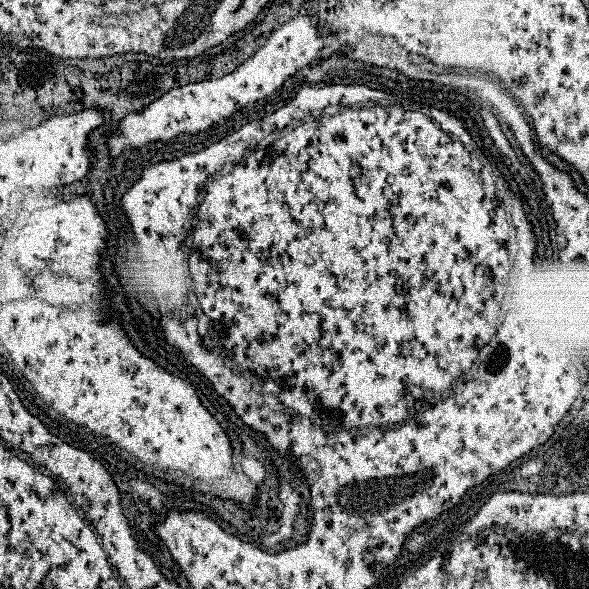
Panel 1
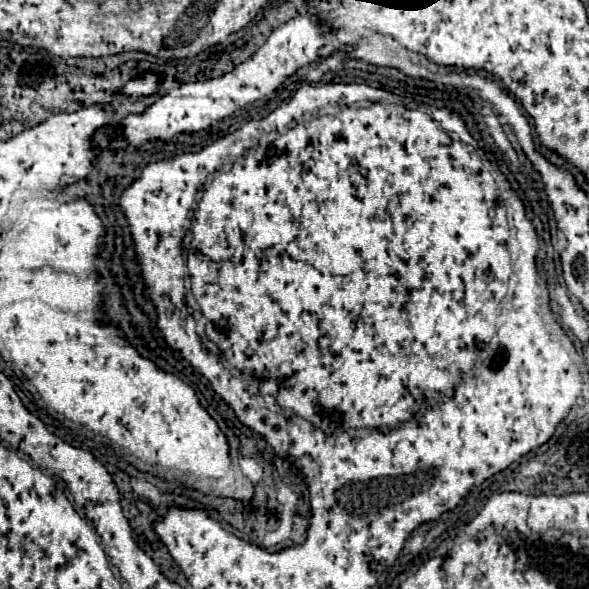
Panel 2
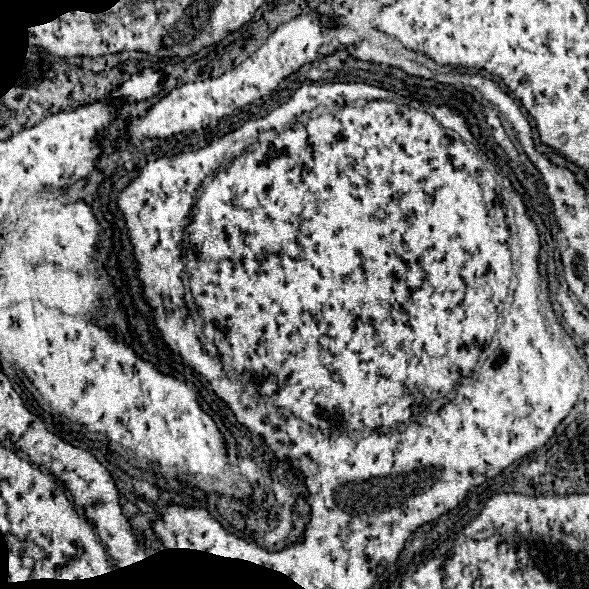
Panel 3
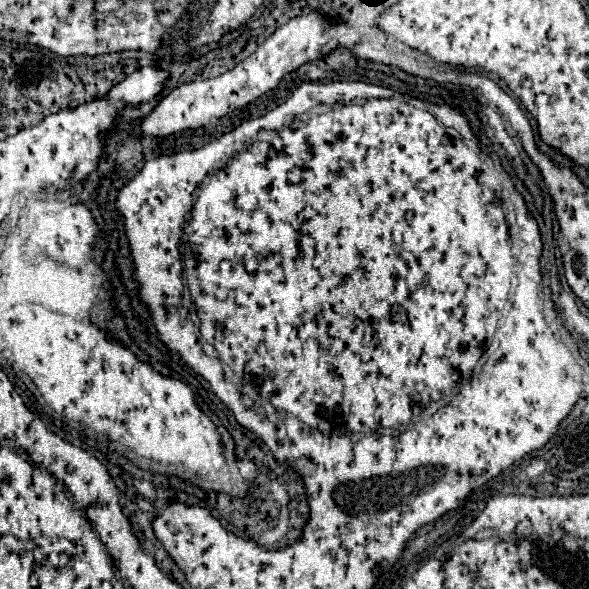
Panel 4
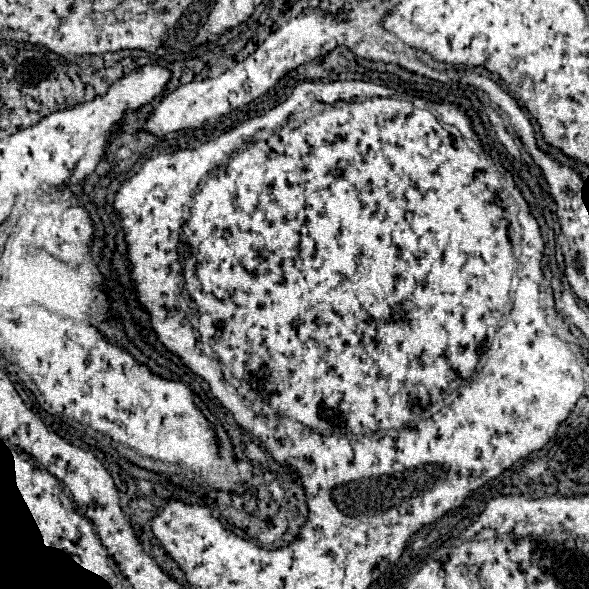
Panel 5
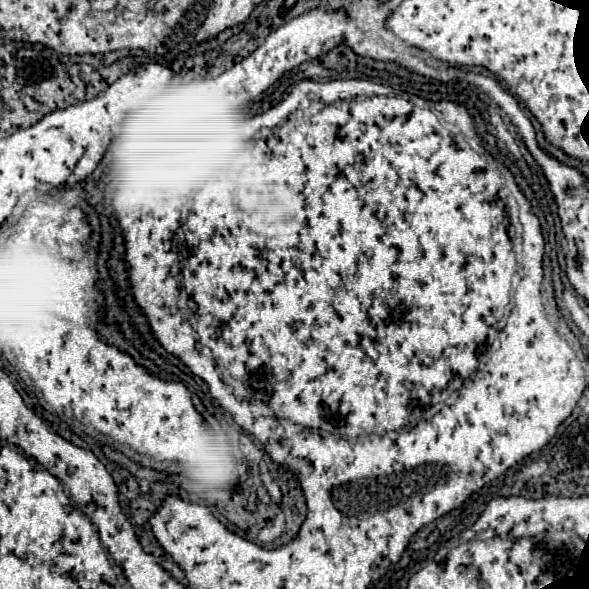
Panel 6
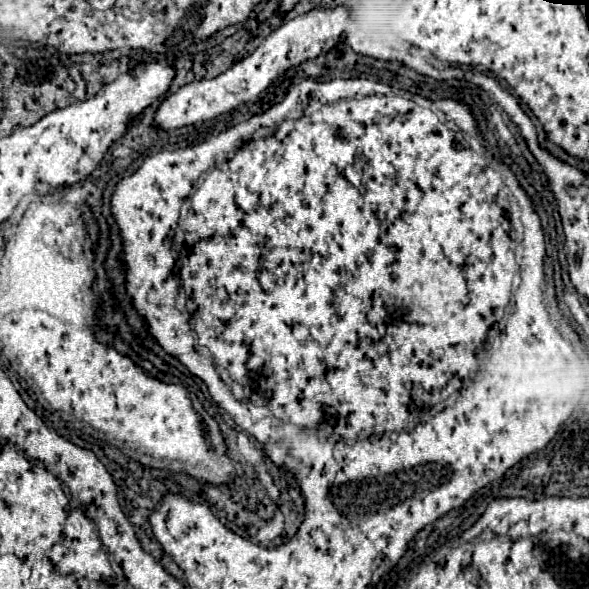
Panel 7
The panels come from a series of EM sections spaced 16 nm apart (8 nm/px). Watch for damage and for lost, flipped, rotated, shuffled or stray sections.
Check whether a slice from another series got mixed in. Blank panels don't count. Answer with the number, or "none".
none

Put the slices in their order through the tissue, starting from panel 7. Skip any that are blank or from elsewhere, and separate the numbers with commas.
7, 6, 5, 4, 3, 2, 1

